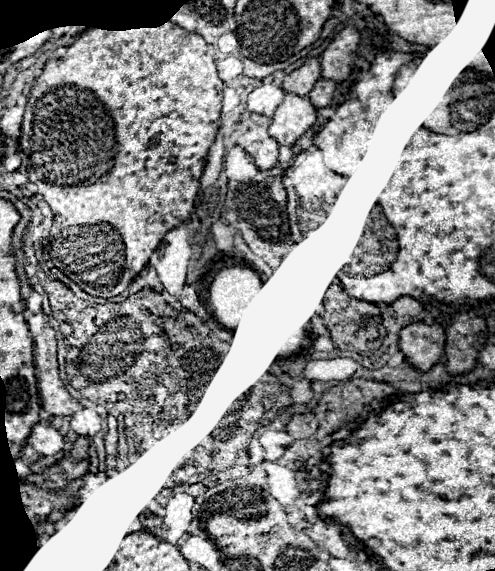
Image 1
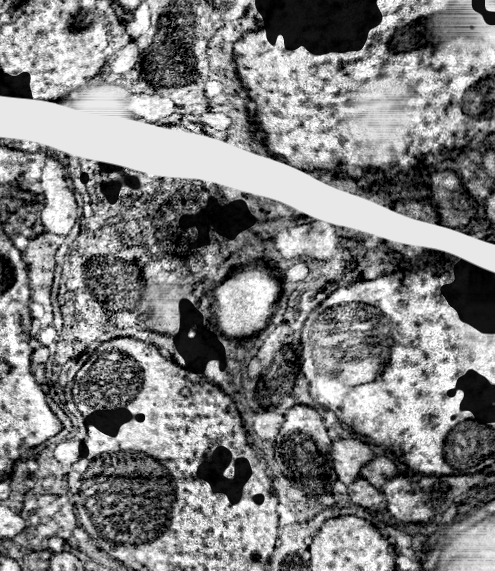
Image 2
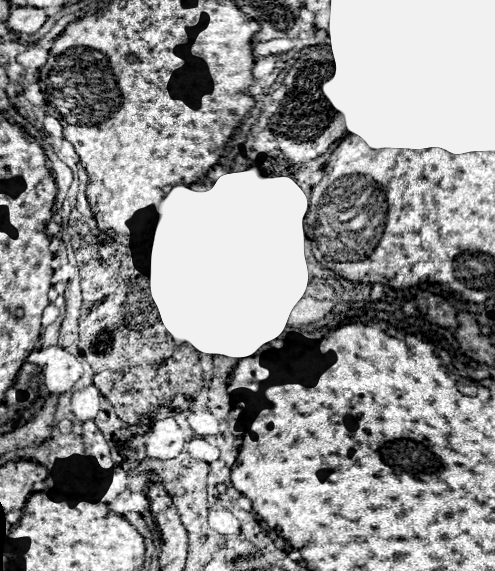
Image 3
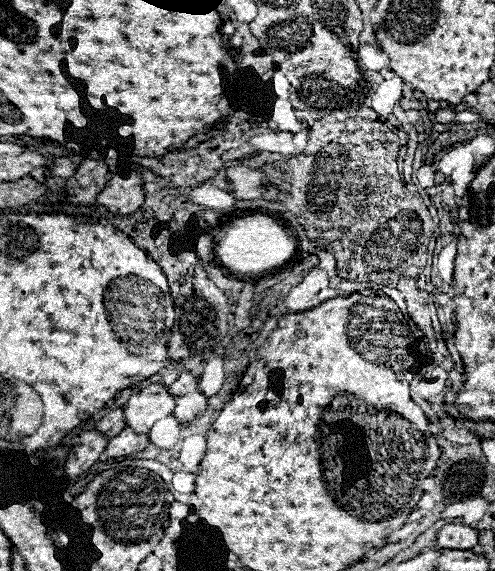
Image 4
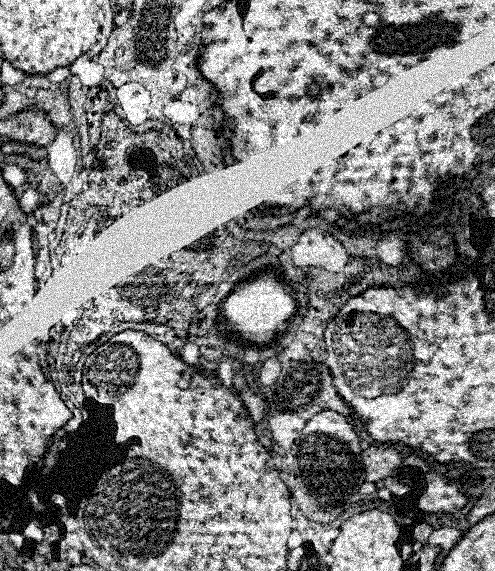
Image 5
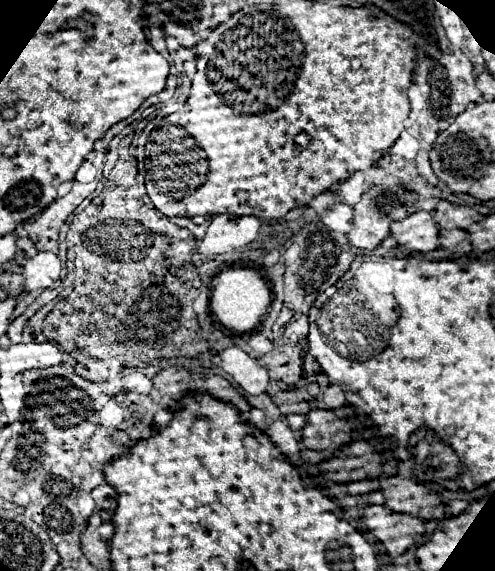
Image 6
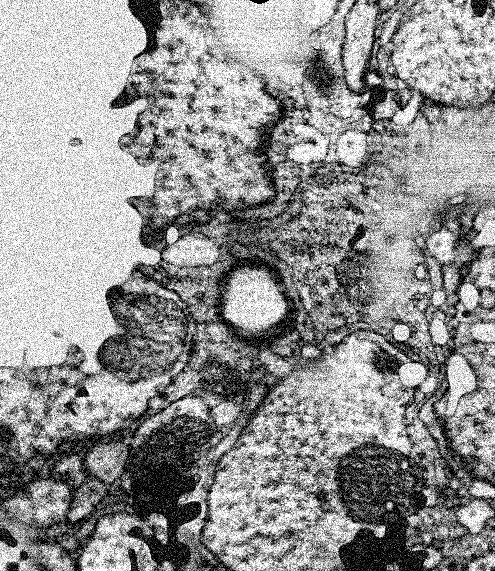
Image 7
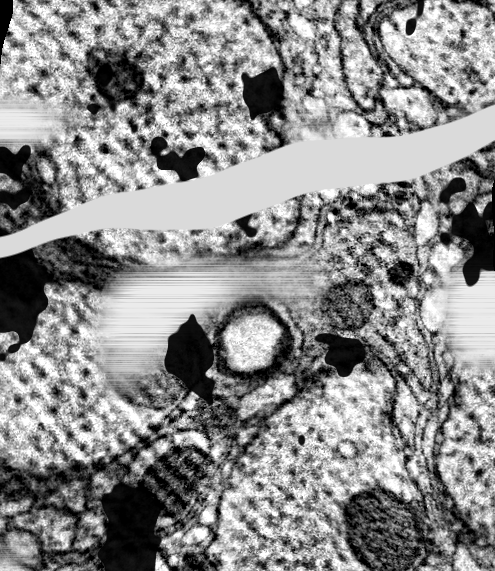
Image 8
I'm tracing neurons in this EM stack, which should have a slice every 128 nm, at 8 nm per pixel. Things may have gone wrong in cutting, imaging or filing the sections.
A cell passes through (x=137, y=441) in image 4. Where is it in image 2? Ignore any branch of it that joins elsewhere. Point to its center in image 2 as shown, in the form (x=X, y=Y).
(x=361, y=493)

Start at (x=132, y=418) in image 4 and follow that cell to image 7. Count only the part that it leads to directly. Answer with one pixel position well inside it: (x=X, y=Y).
(x=108, y=460)

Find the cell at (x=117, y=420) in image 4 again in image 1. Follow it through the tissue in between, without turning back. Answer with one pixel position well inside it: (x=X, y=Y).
(x=322, y=91)

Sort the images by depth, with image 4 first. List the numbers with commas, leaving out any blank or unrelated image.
4, 1, 6, 2, 5, 7, 3, 8

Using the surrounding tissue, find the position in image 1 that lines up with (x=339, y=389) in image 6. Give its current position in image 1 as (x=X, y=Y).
(x=406, y=296)

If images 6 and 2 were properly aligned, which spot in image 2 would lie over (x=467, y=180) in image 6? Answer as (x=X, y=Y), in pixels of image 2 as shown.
(x=347, y=522)

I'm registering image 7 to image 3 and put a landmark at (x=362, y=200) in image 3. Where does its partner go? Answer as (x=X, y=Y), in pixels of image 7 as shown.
(x=126, y=357)

